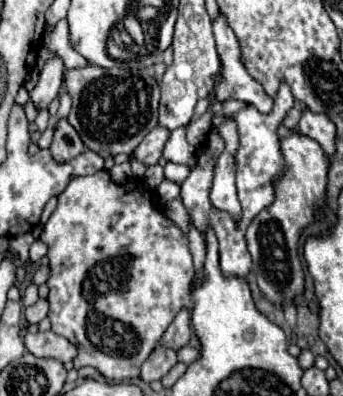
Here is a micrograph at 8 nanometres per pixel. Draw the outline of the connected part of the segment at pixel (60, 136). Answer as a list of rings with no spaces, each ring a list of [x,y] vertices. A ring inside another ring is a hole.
[[[59,119],[49,151],[57,163],[69,163],[71,159],[75,159],[75,155],[81,155],[85,151],[81,137],[67,119]]]

